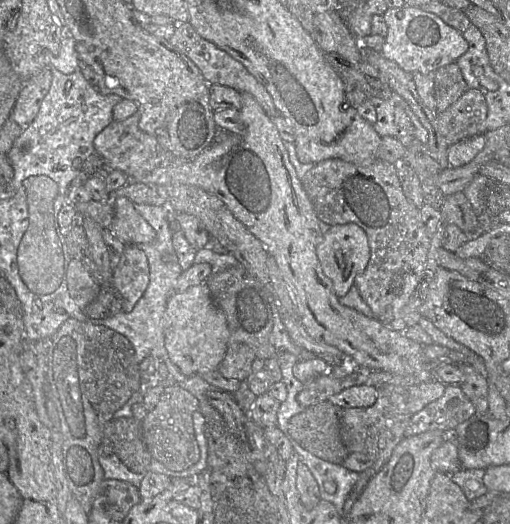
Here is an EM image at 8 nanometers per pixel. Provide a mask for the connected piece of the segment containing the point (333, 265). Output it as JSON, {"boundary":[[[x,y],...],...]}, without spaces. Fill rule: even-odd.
{"boundary":[[[355,223],[332,225],[323,234],[323,240],[316,248],[316,254],[324,274],[332,281],[338,298],[345,296],[355,284],[355,278],[367,267],[370,246],[366,232]]]}

